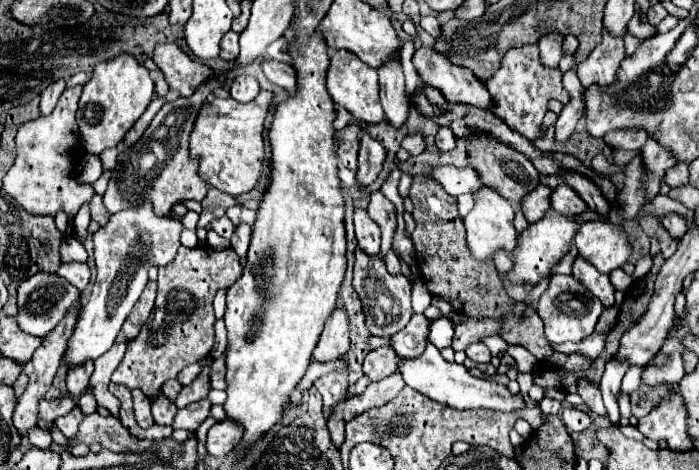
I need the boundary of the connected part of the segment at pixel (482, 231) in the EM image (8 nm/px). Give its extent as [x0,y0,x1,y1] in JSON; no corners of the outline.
[464,186,516,260]

